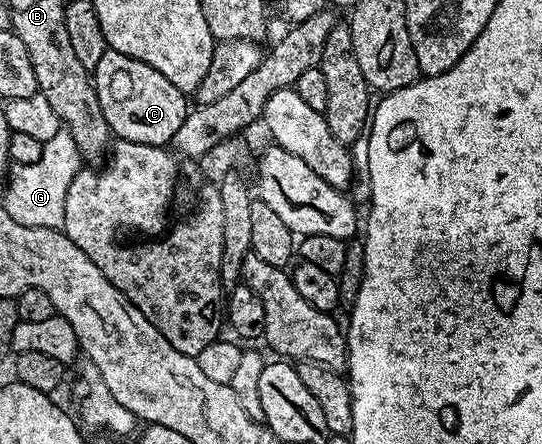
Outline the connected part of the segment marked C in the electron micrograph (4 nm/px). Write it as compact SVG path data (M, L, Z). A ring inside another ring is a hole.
M107 48L93 70L93 80L101 111L118 140L161 146L174 142L189 112L188 98L161 71Z

